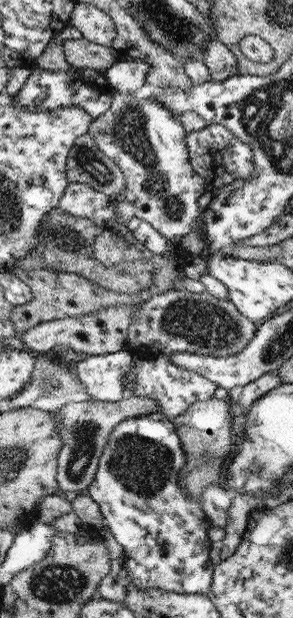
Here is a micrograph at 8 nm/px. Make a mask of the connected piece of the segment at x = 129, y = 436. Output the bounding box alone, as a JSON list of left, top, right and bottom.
[86,420,215,594]

